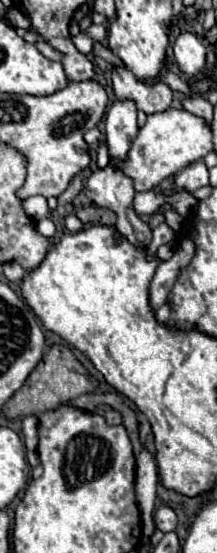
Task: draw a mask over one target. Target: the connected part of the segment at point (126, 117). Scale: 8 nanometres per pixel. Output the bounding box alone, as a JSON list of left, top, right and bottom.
[105,99,137,161]

